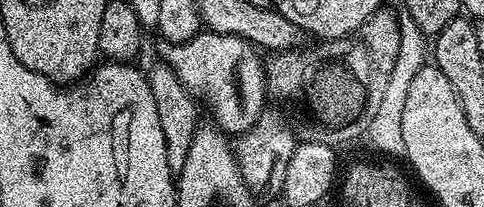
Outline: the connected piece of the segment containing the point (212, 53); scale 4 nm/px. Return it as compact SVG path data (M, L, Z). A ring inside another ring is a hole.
M201 29L190 41L173 43L162 51L163 62L174 69L187 91L212 110L215 126L232 137L249 131L265 114L264 99L269 98L268 77L265 60L260 60L260 55L249 39L207 29Z

